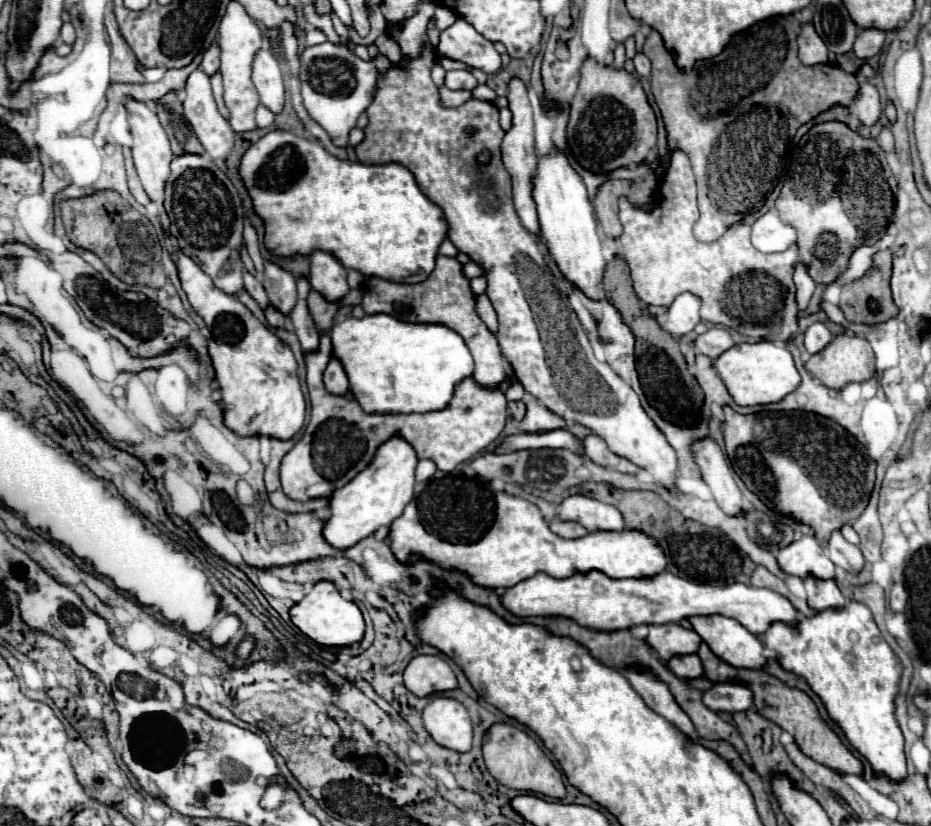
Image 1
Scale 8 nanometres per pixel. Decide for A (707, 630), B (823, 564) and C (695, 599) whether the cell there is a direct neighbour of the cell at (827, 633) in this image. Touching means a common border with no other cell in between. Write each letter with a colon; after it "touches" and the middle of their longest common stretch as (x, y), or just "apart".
A: touches (760, 641)
B: apart
C: touches (781, 623)

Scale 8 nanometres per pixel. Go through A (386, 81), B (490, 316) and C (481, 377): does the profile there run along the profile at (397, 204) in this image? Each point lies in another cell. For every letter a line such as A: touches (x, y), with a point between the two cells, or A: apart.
A: touches (416, 184)
B: apart
C: touches (406, 282)

